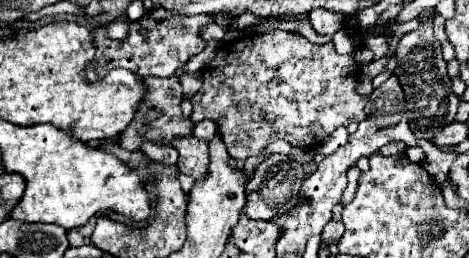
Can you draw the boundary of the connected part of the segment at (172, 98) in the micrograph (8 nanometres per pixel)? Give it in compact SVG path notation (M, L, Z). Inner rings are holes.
M149 76L145 78L147 82L147 94L145 94L145 102L143 102L143 126L137 126L137 114L135 120L129 124L129 128L121 134L121 146L127 150L137 150L141 146L141 142L151 140L155 144L171 144L175 138L183 138L183 136L191 136L193 134L193 122L189 118L183 116L181 112L181 100L183 100L183 92L181 92L181 84L177 76L169 76L169 78L155 78Z

